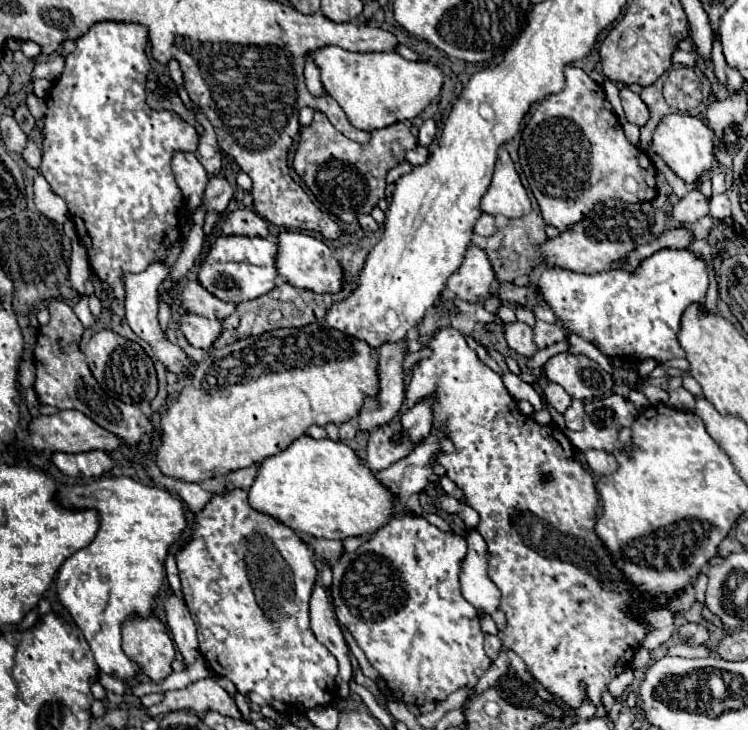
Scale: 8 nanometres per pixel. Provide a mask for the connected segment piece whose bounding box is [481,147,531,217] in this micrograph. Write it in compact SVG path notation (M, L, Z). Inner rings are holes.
M499 147L493 181L481 201L481 211L503 217L525 217L531 213L531 199L505 147Z

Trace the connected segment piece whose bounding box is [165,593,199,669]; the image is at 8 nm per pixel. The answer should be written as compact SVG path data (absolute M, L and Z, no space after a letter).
M169 593L165 599L165 611L167 611L167 625L171 629L173 641L179 649L179 653L183 655L185 669L189 669L195 663L195 659L199 657L197 629L191 619L191 613L189 613L187 605L173 593Z

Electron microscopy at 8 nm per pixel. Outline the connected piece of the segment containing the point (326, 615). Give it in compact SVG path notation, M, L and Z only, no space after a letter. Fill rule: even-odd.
M315 583L311 591L311 629L339 661L339 673L337 673L337 687L339 691L345 691L349 687L349 679L353 675L351 663L349 663L349 649L343 639L341 627L337 623L335 611L327 599L327 591L321 583Z

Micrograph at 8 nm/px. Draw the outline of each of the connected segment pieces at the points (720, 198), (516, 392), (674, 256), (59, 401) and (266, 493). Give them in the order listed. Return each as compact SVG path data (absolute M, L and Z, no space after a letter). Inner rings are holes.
M715 195L711 199L711 217L725 221L731 215L731 201L727 195Z
M505 373L501 378L506 389L514 399L517 399L517 401L521 401L521 399L529 401L535 411L541 411L541 409L543 409L543 403L541 403L541 399L539 399L537 391L535 391L529 383L521 381L521 379L519 379L517 375L513 375L513 373Z
M665 247L643 259L635 271L615 269L581 275L557 265L541 265L541 273L531 285L569 333L591 341L603 355L629 361L651 357L665 363L685 357L677 341L681 317L691 303L705 303L709 265L711 261L701 259L691 249Z
M55 299L49 303L51 321L39 329L39 339L35 345L35 367L37 367L37 381L35 393L39 405L53 405L57 409L77 409L91 417L95 423L105 427L107 431L119 435L125 445L135 445L141 451L149 451L153 445L153 427L149 419L141 413L137 405L127 405L115 397L107 397L105 391L99 387L95 377L91 375L85 355L81 351L81 339L85 327L73 313L73 309Z
M309 435L299 437L281 453L267 457L261 463L259 475L249 489L249 503L261 513L269 513L277 517L281 523L291 527L297 533L307 533L311 537L323 539L347 539L347 537L363 537L373 535L377 529L389 523L397 509L397 495L391 493L375 473L355 455L355 451L331 439L311 439Z

